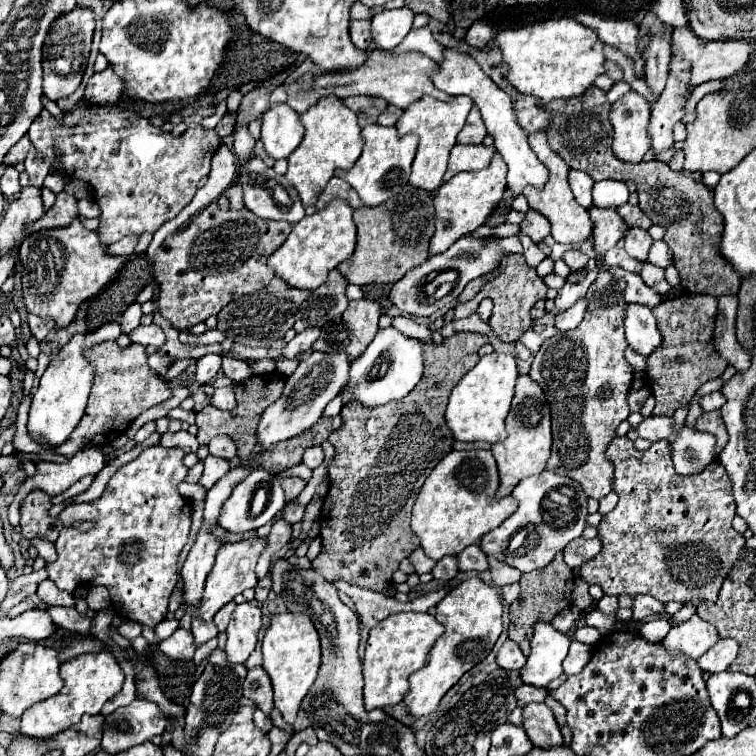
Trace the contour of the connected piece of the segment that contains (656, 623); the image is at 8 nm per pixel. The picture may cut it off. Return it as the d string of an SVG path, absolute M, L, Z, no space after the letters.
M653 619L649 623L643 623L641 635L649 643L661 643L669 633L669 629L671 629L671 623L667 619Z

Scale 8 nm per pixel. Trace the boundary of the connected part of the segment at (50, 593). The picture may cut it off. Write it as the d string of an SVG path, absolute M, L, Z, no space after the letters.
M45 579L39 583L37 595L47 603L47 605L63 605L63 607L75 607L75 599L73 595L57 589L57 585L53 585L51 579Z

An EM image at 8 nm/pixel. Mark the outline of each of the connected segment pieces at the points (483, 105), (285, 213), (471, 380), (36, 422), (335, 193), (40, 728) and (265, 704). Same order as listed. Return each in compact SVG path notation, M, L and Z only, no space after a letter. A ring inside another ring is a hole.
M443 49L443 61L439 63L439 69L431 75L433 77L433 85L447 93L447 95L467 95L471 97L471 101L477 105L477 109L481 111L481 119L487 127L487 133L495 139L495 149L503 155L505 163L509 165L509 173L507 173L507 187L513 191L515 197L523 195L525 187L535 187L535 189L543 189L549 181L549 169L537 159L537 155L533 153L533 149L529 147L527 141L527 133L523 131L523 127L517 123L517 115L513 111L513 101L511 97L499 89L489 75L485 75L485 71L477 65L477 61L467 55L467 53L459 53L457 49Z
M251 157L247 163L243 163L237 171L235 183L243 189L243 205L261 219L273 219L273 221L287 221L295 225L305 217L305 207L295 191L295 187L283 177L277 175L271 167L267 167L259 157ZM271 183L281 185L289 197L291 205L283 207L273 199Z
M491 353L479 359L479 363L455 385L449 397L445 419L453 431L455 441L489 441L497 443L507 437L505 417L515 395L515 383L519 379L517 357L511 353Z
M105 323L99 329L91 331L91 333L77 333L71 337L71 341L67 345L63 345L49 361L43 377L41 377L41 385L35 391L33 403L31 403L31 411L29 411L29 435L35 441L37 437L47 437L47 441L51 445L59 445L61 441L65 441L69 437L69 433L77 427L77 423L81 421L85 407L87 407L87 399L91 393L91 385L93 385L93 377L95 377L95 369L89 365L89 361L85 359L85 349L99 345L103 341L115 341L121 335L121 327L119 323Z
M333 177L333 179L327 183L325 191L319 195L319 201L317 201L315 209L325 209L325 207L329 205L329 201L333 201L333 199L347 199L353 209L365 207L365 205L361 203L357 191L355 191L347 181L343 181L341 177Z
M109 651L99 653L83 653L77 657L67 659L61 665L61 677L65 679L65 687L45 699L29 707L21 717L21 733L37 739L47 739L51 735L57 735L71 725L77 725L83 715L97 715L105 701L109 701L113 695L117 695L123 687L123 671Z
M263 667L249 669L243 685L243 695L247 699L253 699L259 705L259 709L269 715L269 711L273 709L273 691L271 691L269 675L265 673Z

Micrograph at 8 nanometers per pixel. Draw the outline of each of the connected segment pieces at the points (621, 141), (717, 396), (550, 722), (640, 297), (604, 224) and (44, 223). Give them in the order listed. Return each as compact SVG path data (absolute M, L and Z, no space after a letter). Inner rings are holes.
M635 91L625 93L611 105L609 121L615 129L613 151L621 161L639 163L649 151L649 117L651 105Z
M715 391L715 393L703 395L699 403L701 403L703 411L715 411L715 409L721 409L725 405L725 397L719 391Z
M545 703L523 705L523 729L535 747L563 745L555 715Z
M613 267L613 269L611 269L611 275L625 277L625 281L627 281L625 301L627 301L627 303L639 303L639 305L655 307L655 305L659 305L659 303L663 301L663 297L661 297L657 291L653 291L651 287L647 287L637 273L629 273L629 271L625 271L625 269Z
M591 207L589 209L593 223L595 223L595 233L593 233L593 245L595 245L596 259L600 259L609 249L617 245L619 239L625 237L627 233L627 223L623 217L617 213L613 207Z
M59 193L55 205L45 211L45 215L33 223L29 223L25 227L25 237L41 231L41 229L59 229L59 227L69 227L73 223L73 219L79 217L77 211L77 199L69 193Z

